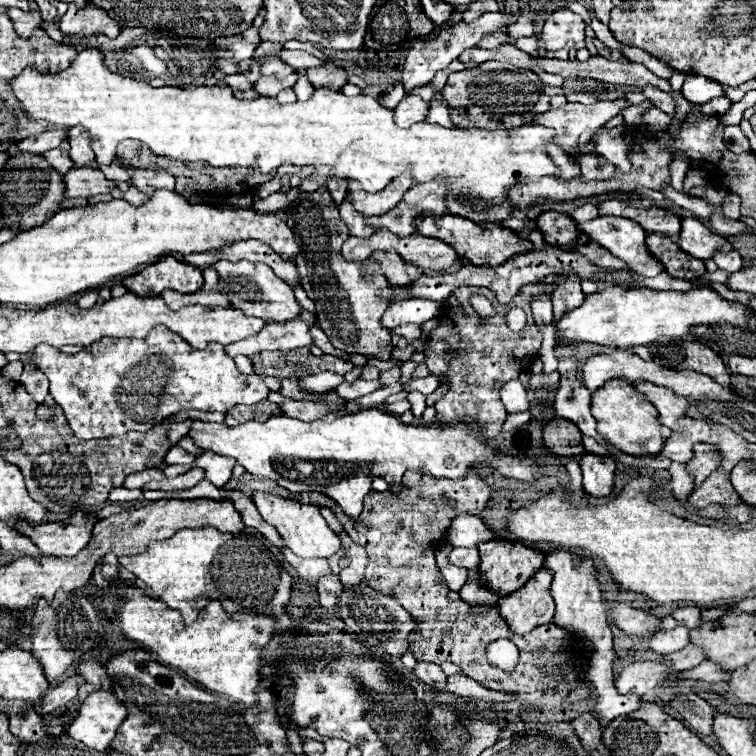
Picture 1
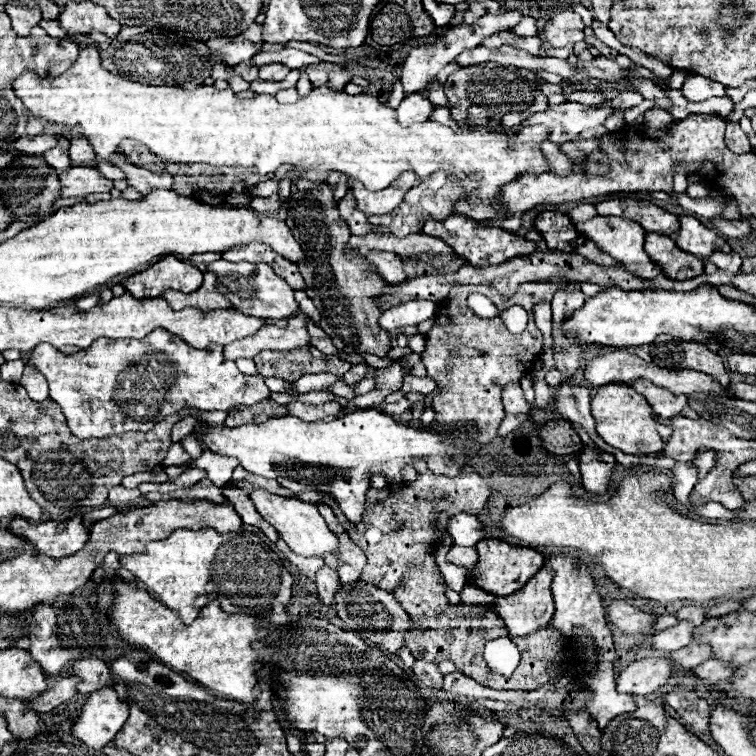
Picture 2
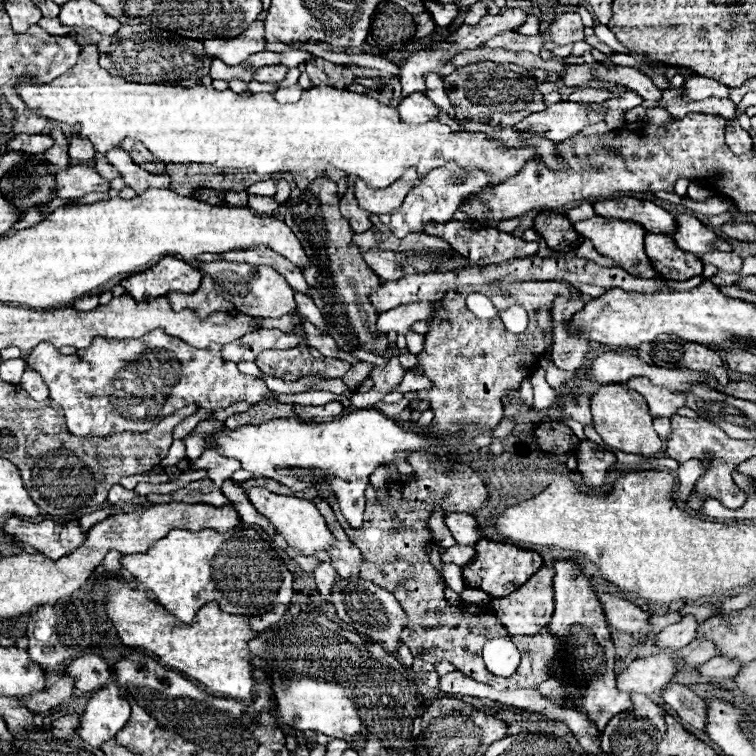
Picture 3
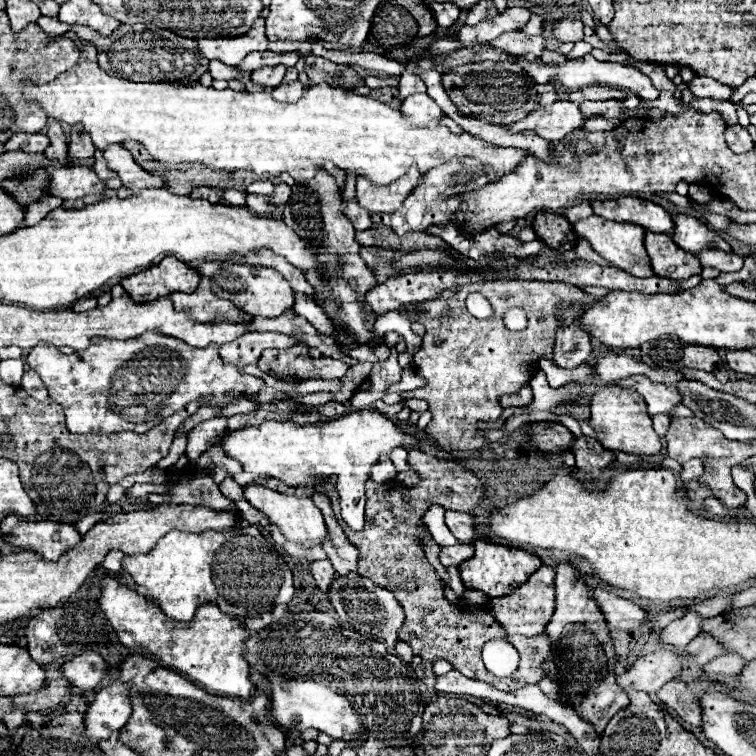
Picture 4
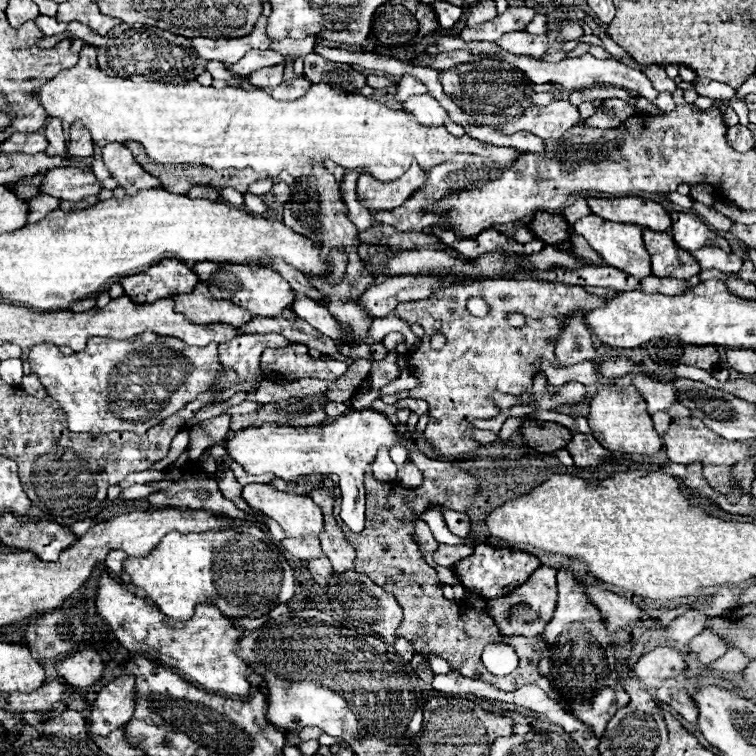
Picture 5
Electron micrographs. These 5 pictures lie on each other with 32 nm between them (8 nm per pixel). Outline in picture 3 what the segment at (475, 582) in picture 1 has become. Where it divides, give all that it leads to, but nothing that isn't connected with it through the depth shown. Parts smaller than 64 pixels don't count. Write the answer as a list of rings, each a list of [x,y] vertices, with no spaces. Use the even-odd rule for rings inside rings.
[[[468,588],[460,594],[460,598],[466,604],[486,604],[486,602],[494,600],[494,598],[488,598],[488,594],[484,594],[482,590],[468,590]]]

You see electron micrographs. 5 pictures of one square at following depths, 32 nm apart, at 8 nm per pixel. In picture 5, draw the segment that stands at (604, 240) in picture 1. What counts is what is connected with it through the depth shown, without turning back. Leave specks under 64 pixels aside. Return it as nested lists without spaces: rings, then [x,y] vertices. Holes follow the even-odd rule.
[[[590,214],[586,218],[580,218],[572,228],[574,228],[574,234],[584,236],[588,240],[588,244],[606,260],[606,264],[620,268],[636,278],[646,278],[648,274],[652,274],[650,256],[644,248],[640,226],[624,226],[622,222],[608,222],[604,218],[596,218],[596,214]]]

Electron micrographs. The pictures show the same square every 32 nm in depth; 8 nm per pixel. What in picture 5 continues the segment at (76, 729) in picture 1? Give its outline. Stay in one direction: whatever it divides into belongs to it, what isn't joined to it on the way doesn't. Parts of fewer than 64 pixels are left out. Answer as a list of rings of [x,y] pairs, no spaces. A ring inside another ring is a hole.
[[[116,678],[98,692],[88,716],[88,736],[106,738],[112,730],[124,726],[132,718],[132,690],[134,678]]]

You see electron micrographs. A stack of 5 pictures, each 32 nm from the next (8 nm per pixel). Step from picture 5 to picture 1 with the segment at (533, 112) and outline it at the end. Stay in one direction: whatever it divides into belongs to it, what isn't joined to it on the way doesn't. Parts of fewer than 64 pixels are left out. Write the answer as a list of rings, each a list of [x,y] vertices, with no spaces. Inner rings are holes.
[[[626,98],[618,100],[602,100],[594,102],[590,106],[584,106],[580,102],[568,102],[566,106],[558,110],[548,110],[534,118],[532,124],[542,124],[556,130],[554,142],[562,148],[576,146],[578,138],[586,130],[602,128],[608,120],[622,114],[628,108]]]

